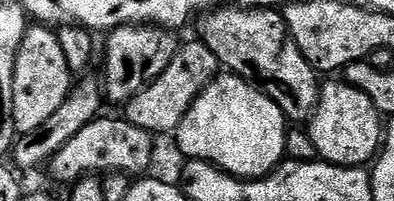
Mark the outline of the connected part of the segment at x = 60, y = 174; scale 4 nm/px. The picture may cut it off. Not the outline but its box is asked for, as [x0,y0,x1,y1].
[46,117,154,185]

